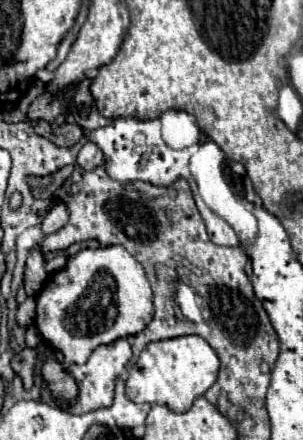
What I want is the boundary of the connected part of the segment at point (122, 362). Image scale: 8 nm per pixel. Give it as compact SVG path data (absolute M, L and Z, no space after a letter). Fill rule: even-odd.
M116 339L108 345L100 345L98 349L94 349L90 359L84 365L72 365L70 373L78 381L80 395L78 395L78 401L74 405L62 405L62 407L70 413L76 413L76 415L82 415L82 413L88 413L88 411L94 411L100 407L108 407L112 403L112 397L114 397L114 381L124 371L130 357L132 357L130 343L126 339Z

